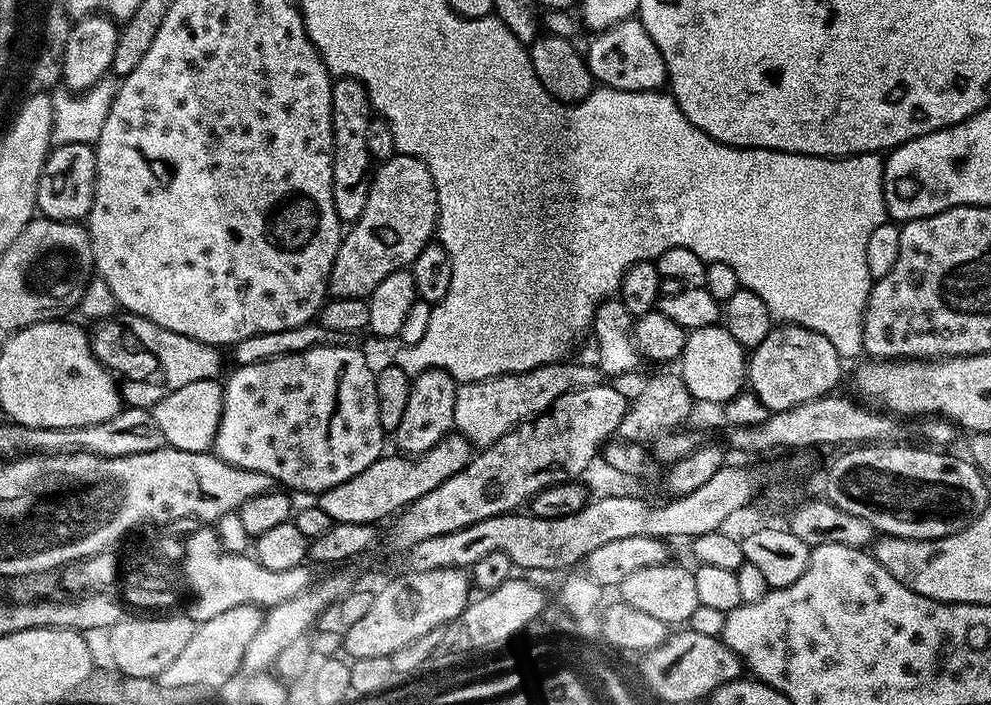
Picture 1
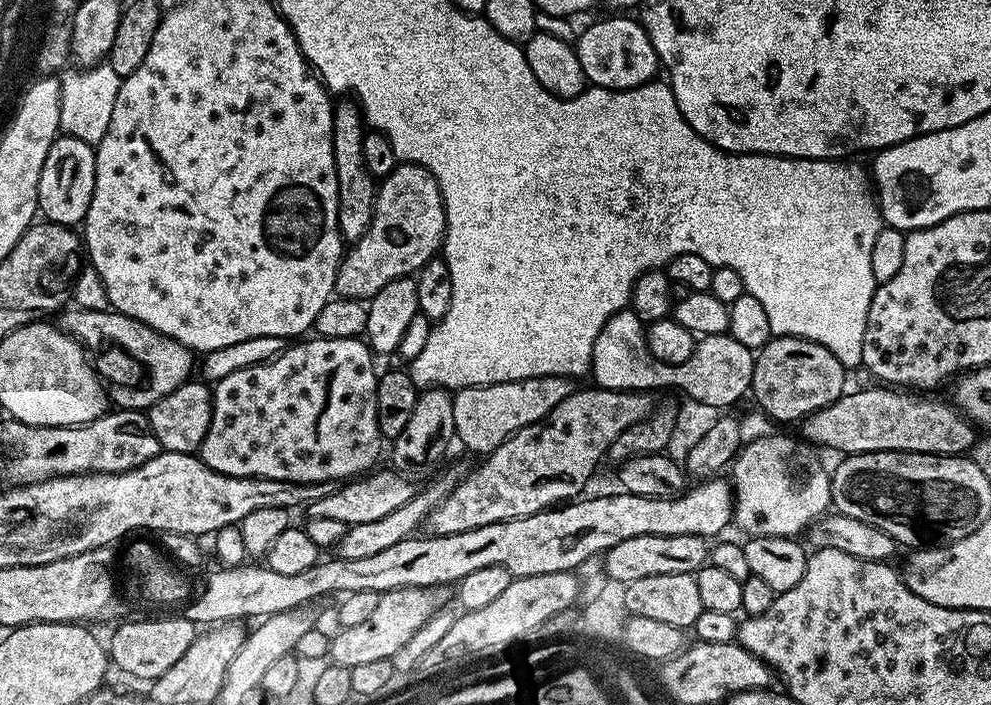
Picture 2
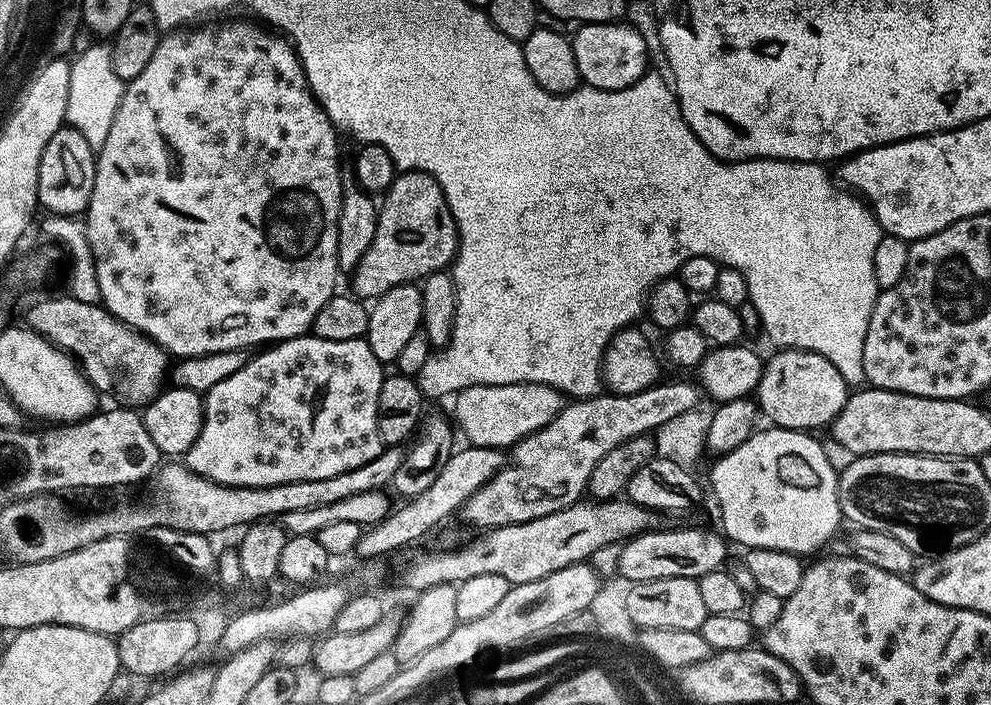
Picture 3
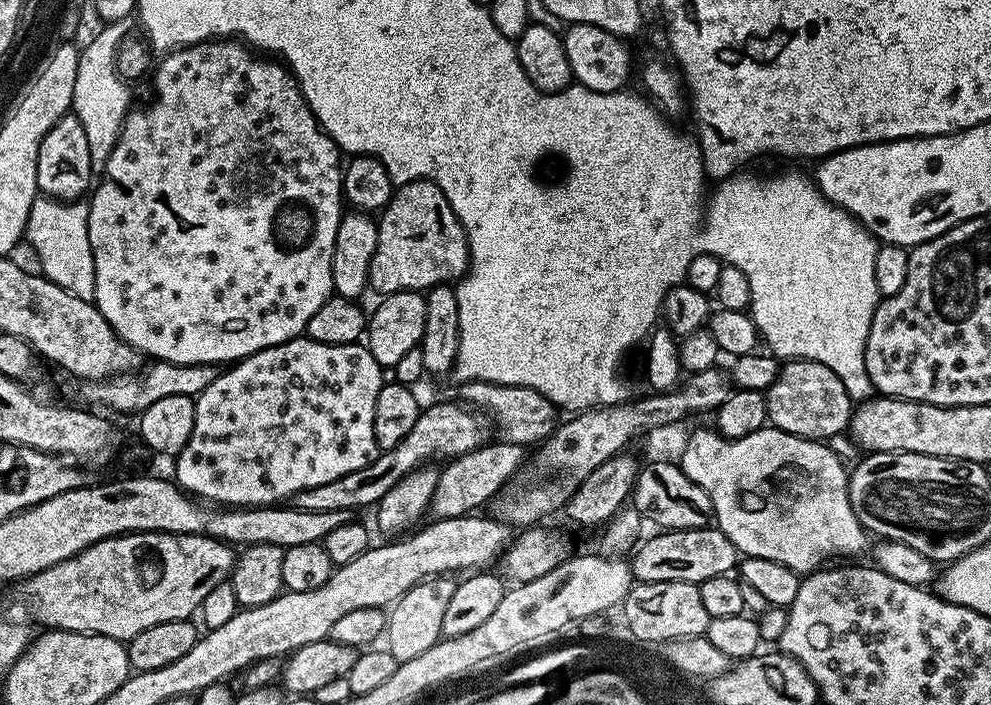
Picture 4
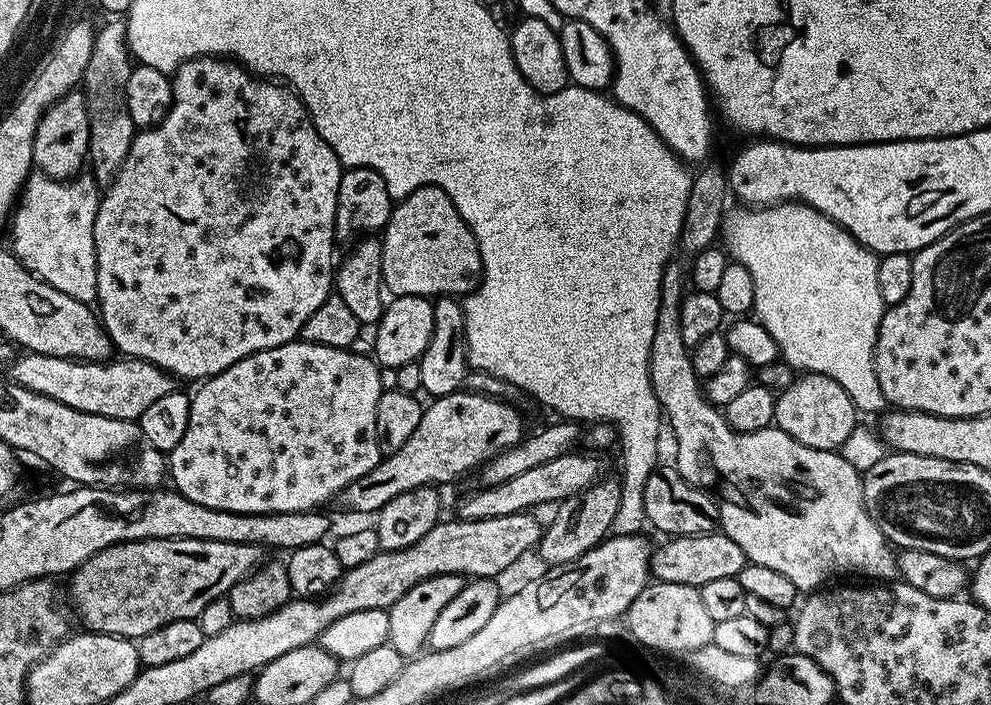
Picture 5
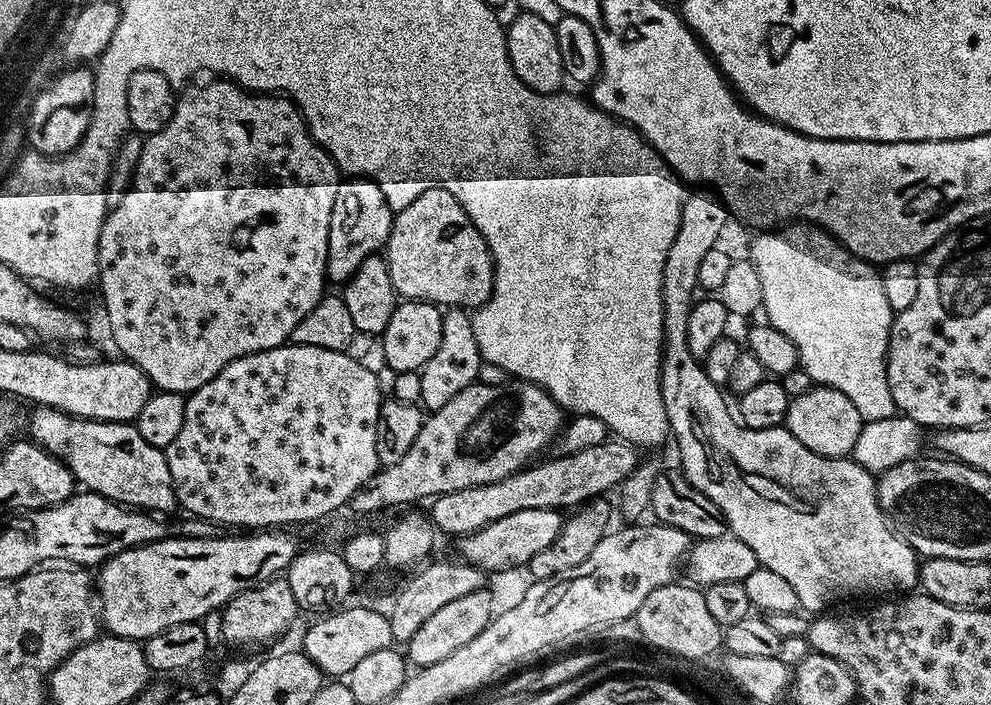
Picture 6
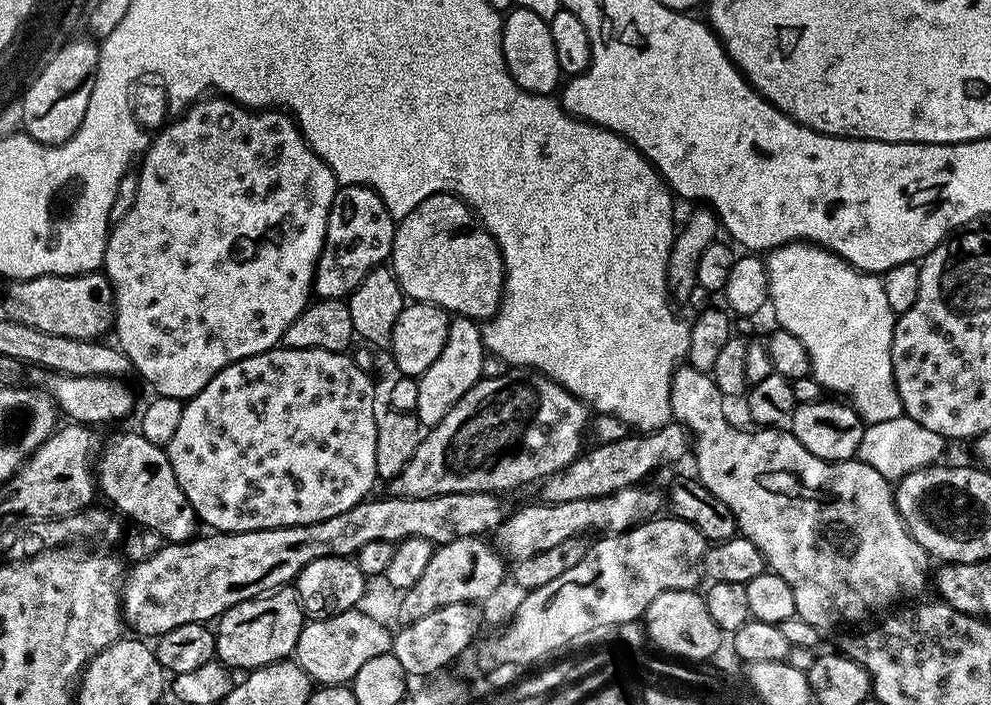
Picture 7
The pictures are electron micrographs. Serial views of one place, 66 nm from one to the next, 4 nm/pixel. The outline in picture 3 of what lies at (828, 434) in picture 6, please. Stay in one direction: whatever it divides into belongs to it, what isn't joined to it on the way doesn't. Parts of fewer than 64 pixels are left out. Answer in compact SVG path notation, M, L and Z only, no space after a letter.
M786 348L773 351L773 356L763 361L763 372L760 384L754 391L755 399L761 413L769 416L771 423L777 428L791 428L801 430L816 430L831 425L832 421L842 410L850 395L850 385L838 374L834 362L830 362L817 352L804 352L801 348Z

